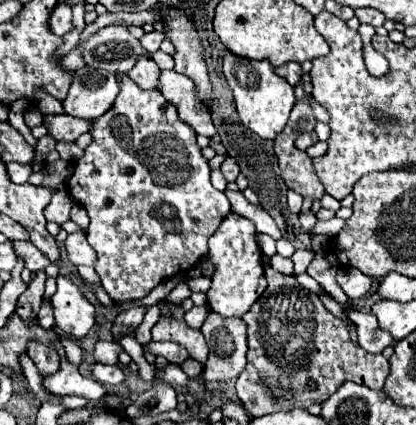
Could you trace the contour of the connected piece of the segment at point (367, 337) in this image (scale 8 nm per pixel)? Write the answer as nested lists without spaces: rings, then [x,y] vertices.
[[[350,308],[347,315],[357,325],[357,341],[369,353],[381,353],[385,347],[393,345],[395,339],[389,331],[377,327],[377,321],[371,313],[361,313]]]

